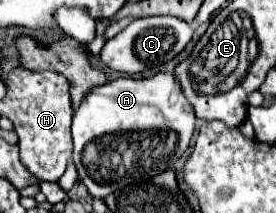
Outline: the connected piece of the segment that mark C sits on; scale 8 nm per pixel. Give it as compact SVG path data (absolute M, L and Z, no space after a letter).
M145 17L135 19L129 27L125 27L119 35L109 39L99 55L101 63L121 71L121 73L141 73L145 69L159 67L167 61L171 61L193 37L193 25L177 19L177 17Z

